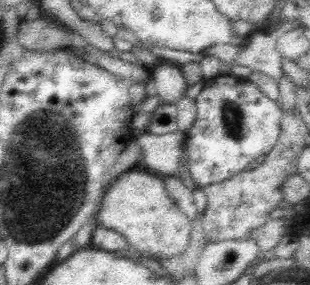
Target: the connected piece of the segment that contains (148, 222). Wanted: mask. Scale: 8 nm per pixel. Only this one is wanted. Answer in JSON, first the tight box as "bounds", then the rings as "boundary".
{"bounds":[94,166,192,259],"boundary":[[[139,166],[123,173],[110,183],[104,194],[101,209],[94,220],[103,227],[120,233],[131,249],[139,249],[145,255],[167,259],[181,253],[189,243],[192,220],[177,208],[164,184],[164,176],[149,173]]]}

